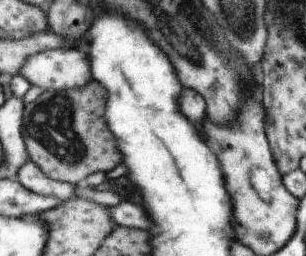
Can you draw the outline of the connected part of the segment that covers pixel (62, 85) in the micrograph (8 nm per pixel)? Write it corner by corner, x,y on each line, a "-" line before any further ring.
72,48
45,50
35,54
25,62
20,74
44,91
79,88
91,78
87,54

